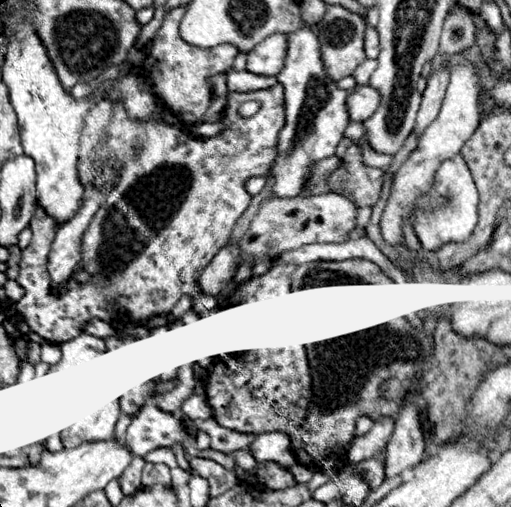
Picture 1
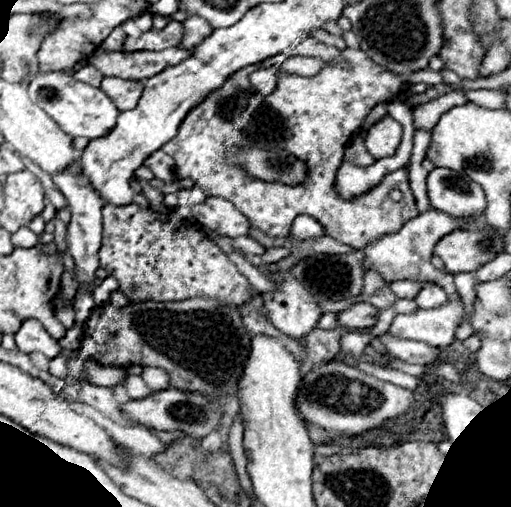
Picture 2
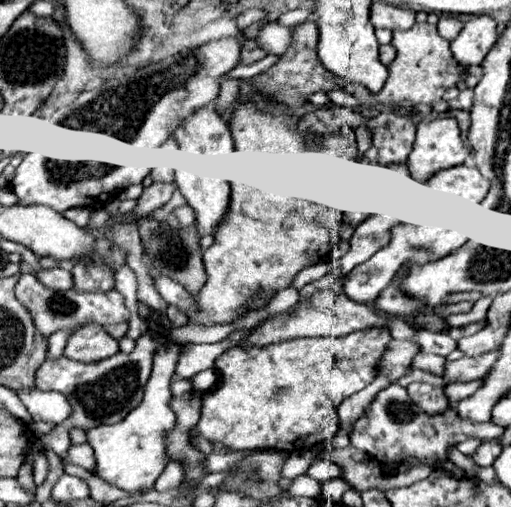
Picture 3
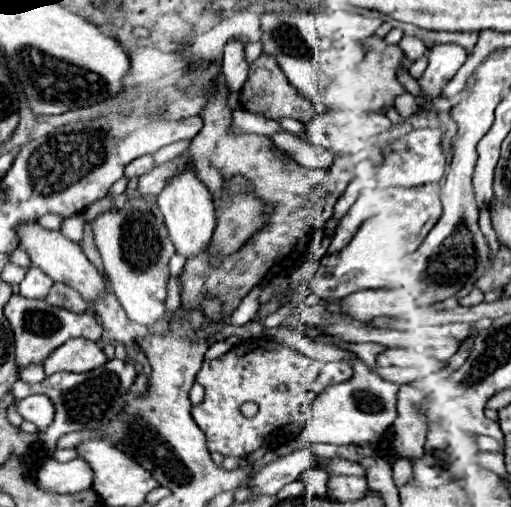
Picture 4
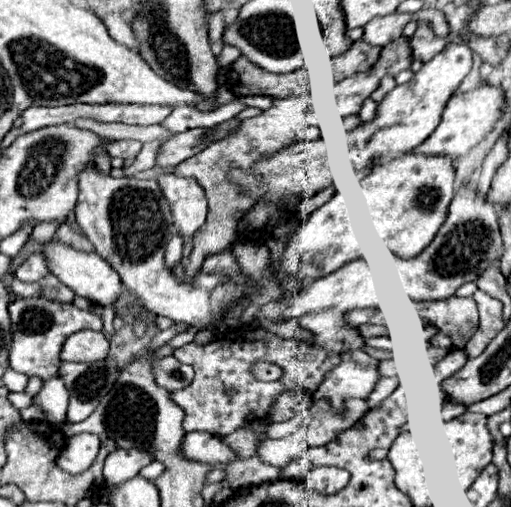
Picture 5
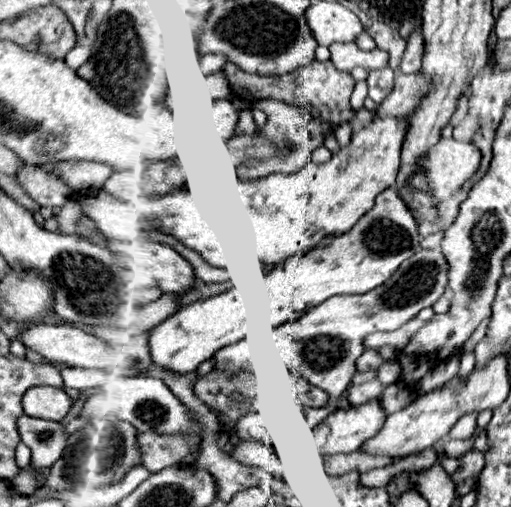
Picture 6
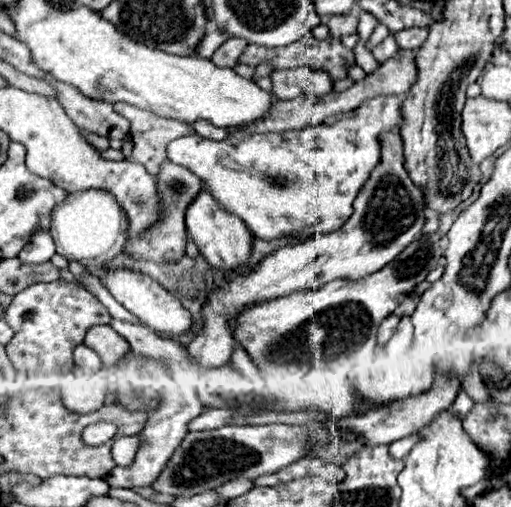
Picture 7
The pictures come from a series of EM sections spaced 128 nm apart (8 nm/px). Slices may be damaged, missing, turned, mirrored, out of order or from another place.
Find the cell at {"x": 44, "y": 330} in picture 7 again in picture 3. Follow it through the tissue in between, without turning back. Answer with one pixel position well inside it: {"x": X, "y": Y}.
{"x": 52, "y": 311}

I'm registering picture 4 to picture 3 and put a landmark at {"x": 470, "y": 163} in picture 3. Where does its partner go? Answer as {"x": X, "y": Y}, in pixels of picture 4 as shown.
{"x": 436, "y": 182}

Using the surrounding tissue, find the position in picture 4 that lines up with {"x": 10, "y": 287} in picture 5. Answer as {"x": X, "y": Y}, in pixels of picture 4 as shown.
{"x": 13, "y": 292}

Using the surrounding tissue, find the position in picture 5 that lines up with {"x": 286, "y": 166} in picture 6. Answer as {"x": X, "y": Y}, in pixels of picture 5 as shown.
{"x": 284, "y": 137}

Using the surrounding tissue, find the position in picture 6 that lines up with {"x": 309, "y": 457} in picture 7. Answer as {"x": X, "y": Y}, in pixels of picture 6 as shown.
{"x": 245, "y": 491}

